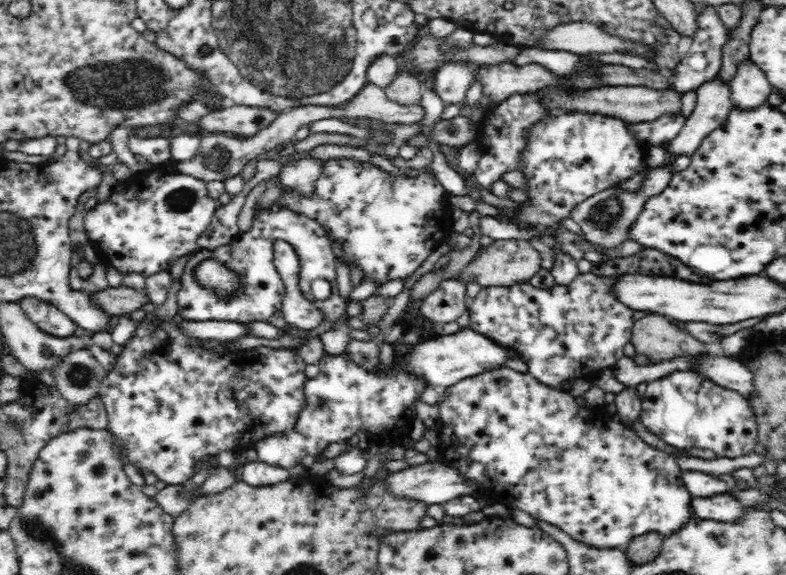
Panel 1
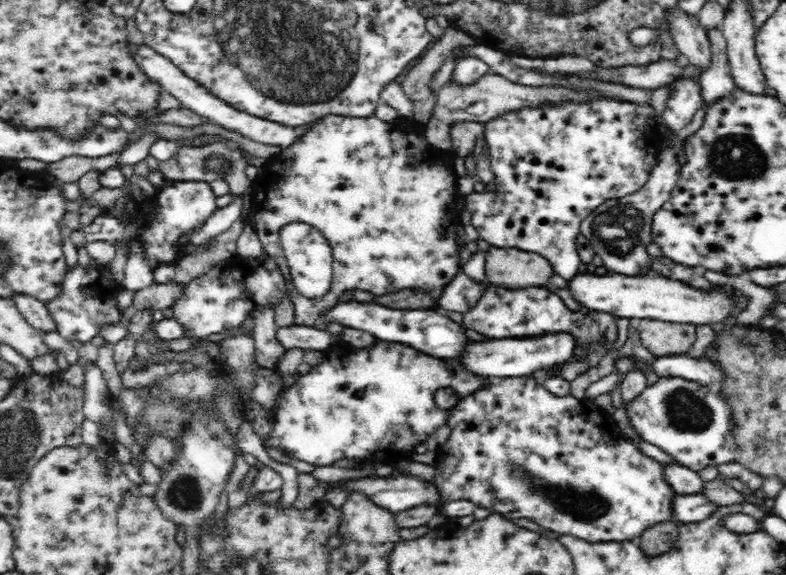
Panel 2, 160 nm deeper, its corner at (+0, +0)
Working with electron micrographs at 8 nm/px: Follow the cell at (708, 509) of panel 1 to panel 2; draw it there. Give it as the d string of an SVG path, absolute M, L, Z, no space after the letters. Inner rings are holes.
M702 494L675 495L673 499L673 520L678 523L700 522L710 518L718 505L706 500Z

